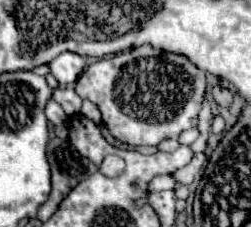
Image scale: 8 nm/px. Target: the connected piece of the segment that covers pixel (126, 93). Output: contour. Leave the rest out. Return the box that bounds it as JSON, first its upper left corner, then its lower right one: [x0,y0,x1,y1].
[76,45,206,145]

